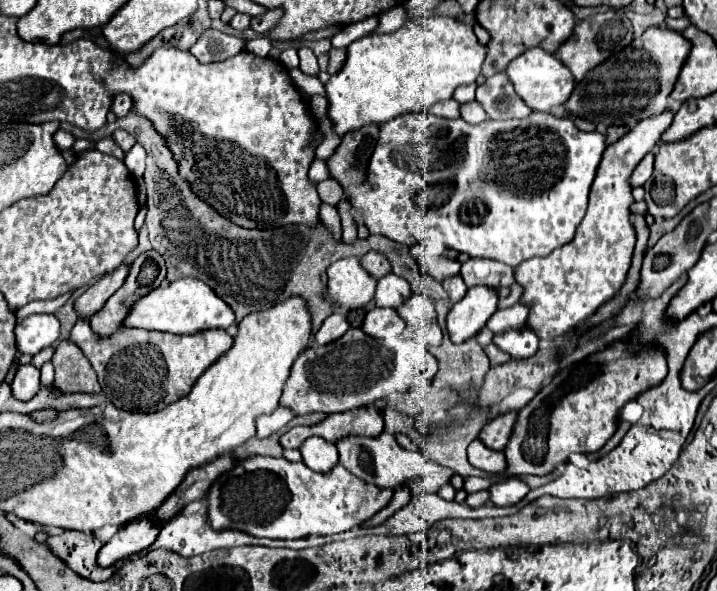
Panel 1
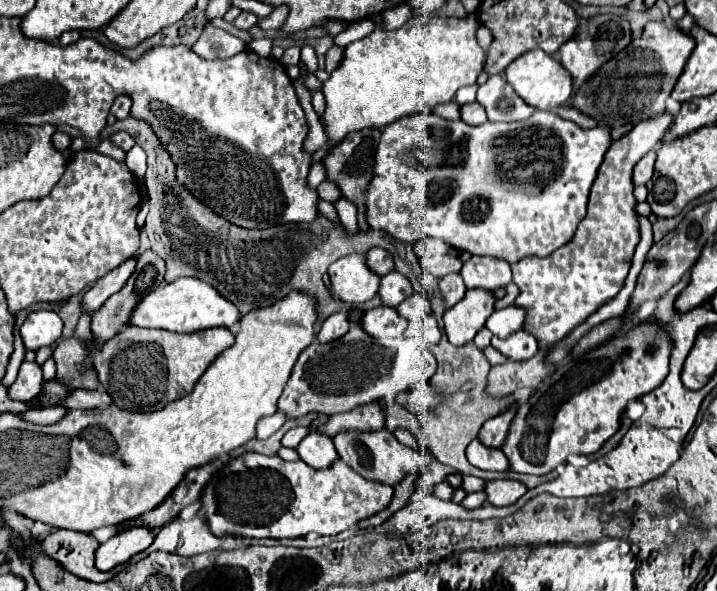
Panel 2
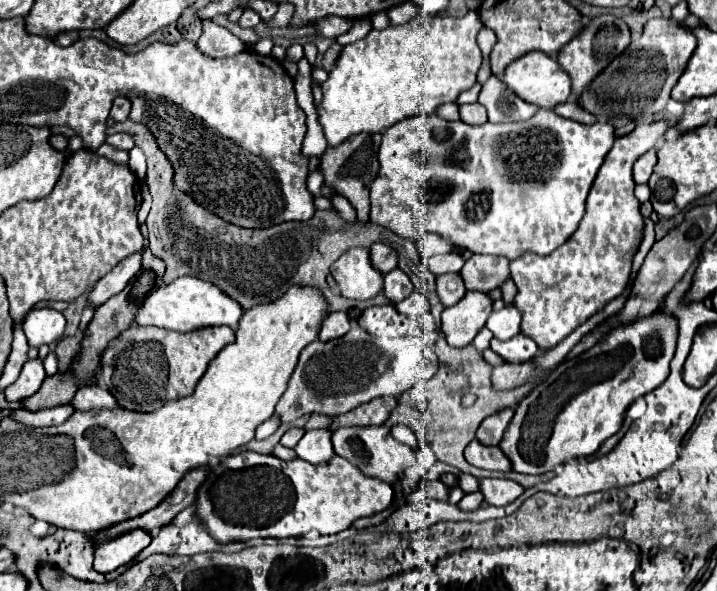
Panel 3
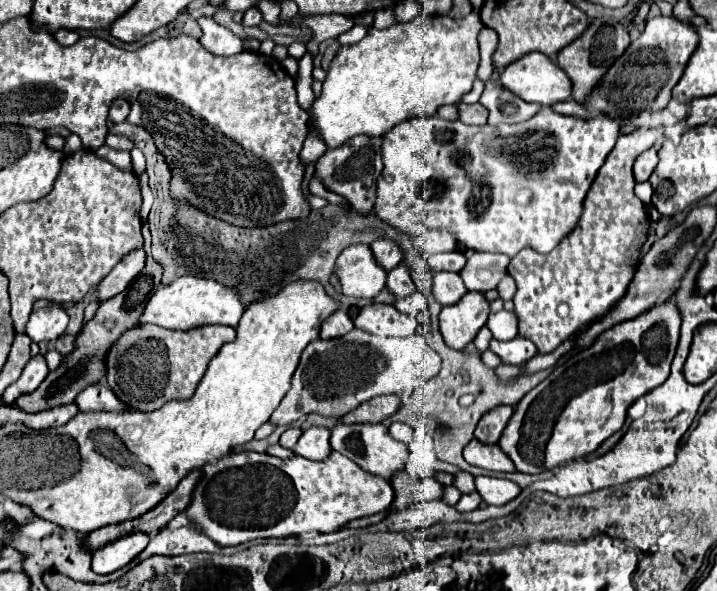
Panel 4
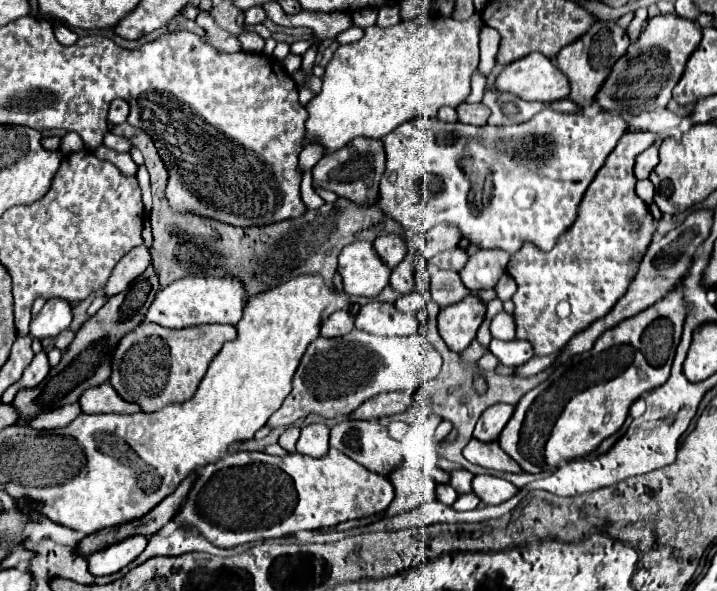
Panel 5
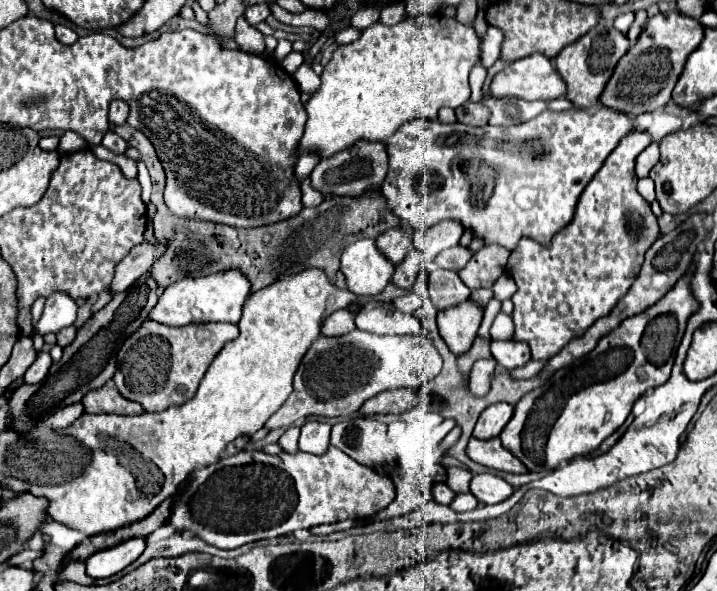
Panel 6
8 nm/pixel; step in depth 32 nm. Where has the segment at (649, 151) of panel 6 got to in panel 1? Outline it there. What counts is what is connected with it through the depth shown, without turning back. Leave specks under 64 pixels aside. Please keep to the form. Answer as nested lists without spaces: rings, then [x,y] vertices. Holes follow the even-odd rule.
[[[648,152],[640,164],[634,168],[632,176],[630,176],[630,184],[632,186],[644,186],[650,178],[652,178],[652,168],[654,168],[654,154]]]

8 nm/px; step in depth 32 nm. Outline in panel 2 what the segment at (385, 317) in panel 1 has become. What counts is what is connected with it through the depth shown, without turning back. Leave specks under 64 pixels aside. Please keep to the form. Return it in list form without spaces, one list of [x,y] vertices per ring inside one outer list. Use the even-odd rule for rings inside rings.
[[[378,306],[368,310],[362,320],[360,326],[372,334],[374,338],[380,336],[402,336],[404,330],[408,328],[408,320],[404,320],[394,308],[388,306]]]

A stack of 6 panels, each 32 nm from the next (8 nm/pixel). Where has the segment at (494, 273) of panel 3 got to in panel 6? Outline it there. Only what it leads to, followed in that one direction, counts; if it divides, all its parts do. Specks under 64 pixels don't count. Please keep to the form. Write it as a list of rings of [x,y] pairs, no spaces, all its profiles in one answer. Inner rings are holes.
[[[500,245],[484,246],[458,272],[458,276],[470,290],[490,288],[492,282],[504,272],[508,256],[510,256],[510,251]]]

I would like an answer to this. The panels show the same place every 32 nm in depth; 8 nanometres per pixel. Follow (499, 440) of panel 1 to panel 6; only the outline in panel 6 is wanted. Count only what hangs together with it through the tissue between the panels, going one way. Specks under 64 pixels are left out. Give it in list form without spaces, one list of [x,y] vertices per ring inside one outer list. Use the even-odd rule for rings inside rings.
[[[492,404],[488,406],[478,422],[476,422],[476,428],[474,428],[474,436],[480,438],[480,440],[488,440],[488,438],[494,438],[502,432],[502,428],[508,424],[508,420],[512,418],[512,412],[514,412],[514,406],[510,404]]]

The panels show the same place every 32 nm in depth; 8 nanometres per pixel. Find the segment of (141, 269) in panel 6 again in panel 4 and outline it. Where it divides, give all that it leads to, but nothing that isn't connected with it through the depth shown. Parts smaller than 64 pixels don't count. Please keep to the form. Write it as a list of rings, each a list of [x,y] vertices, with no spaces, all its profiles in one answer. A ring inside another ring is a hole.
[[[138,248],[136,252],[124,256],[124,260],[120,260],[120,264],[116,264],[116,268],[112,268],[112,272],[98,286],[98,298],[104,302],[116,296],[118,292],[126,290],[128,284],[144,270],[144,260],[146,260],[144,248]]]

